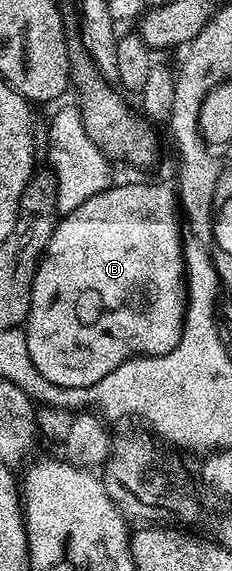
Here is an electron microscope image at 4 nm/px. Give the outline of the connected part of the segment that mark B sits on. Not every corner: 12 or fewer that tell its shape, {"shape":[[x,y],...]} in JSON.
{"shape":[[112,185],[57,220],[32,365],[91,387],[186,325],[173,186]]}

